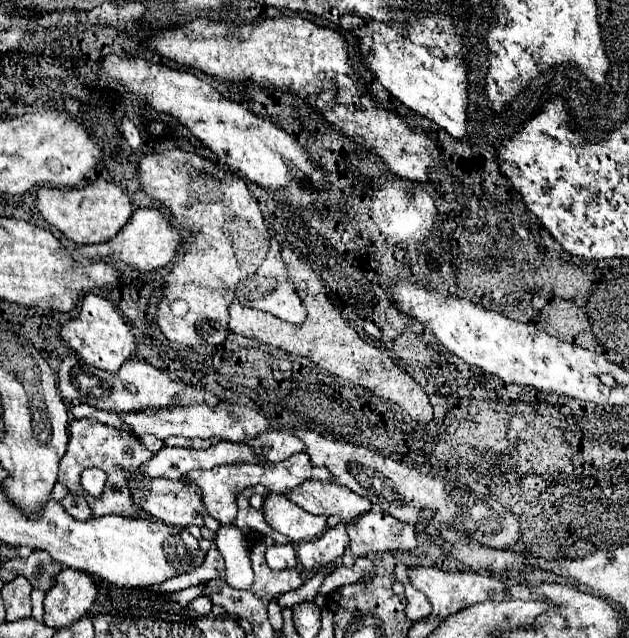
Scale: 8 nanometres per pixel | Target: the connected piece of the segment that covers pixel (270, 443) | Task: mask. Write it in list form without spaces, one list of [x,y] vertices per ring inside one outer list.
[[[274,429],[268,433],[260,433],[260,437],[254,437],[252,441],[244,441],[244,443],[250,445],[256,455],[262,455],[272,463],[280,463],[304,449],[302,441],[298,441],[294,435]]]

